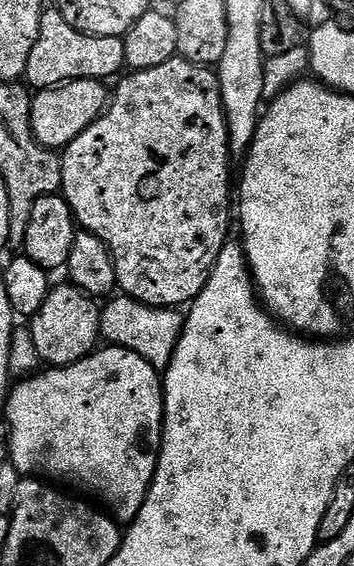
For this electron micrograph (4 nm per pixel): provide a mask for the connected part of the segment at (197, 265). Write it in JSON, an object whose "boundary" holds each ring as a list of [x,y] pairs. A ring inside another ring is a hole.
{"boundary":[[[182,57],[165,61],[165,65],[157,65],[157,69],[131,71],[128,76],[128,79],[118,80],[119,88],[116,91],[114,88],[106,111],[97,121],[93,121],[93,125],[89,125],[89,129],[85,129],[85,133],[81,133],[81,137],[77,137],[62,152],[61,194],[71,206],[71,212],[82,230],[84,227],[87,231],[105,235],[106,239],[117,248],[117,253],[115,252],[117,287],[124,296],[130,296],[137,303],[143,303],[147,307],[179,309],[183,307],[182,303],[184,305],[194,303],[195,298],[205,289],[219,261],[219,254],[228,246],[227,234],[231,231],[231,219],[233,223],[233,183],[231,187],[233,156],[227,132],[227,114],[223,111],[219,77],[212,68],[198,67],[196,63],[191,63]]]}

